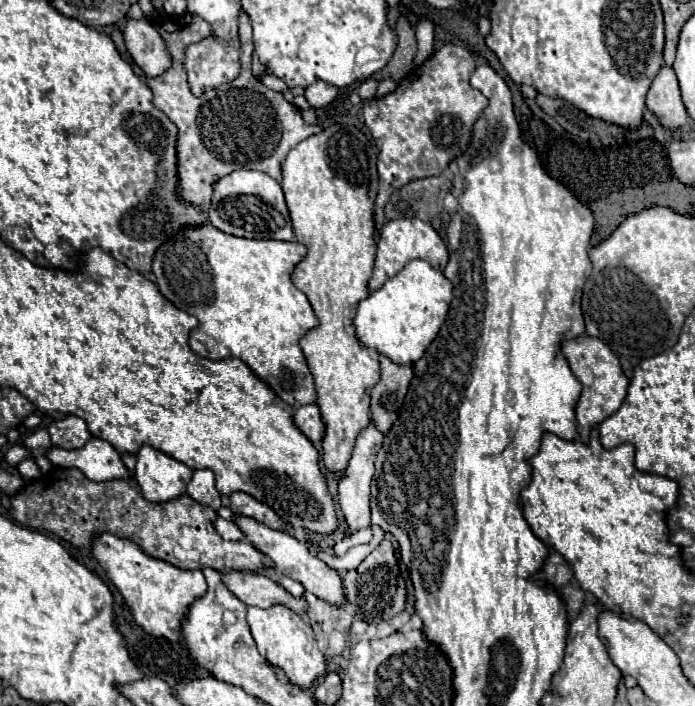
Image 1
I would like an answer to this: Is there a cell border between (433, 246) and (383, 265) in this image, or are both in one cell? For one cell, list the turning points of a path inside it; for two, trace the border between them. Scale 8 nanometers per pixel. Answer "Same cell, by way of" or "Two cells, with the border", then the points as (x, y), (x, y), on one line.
Same cell, by way of (412, 234), (402, 257), (381, 255)

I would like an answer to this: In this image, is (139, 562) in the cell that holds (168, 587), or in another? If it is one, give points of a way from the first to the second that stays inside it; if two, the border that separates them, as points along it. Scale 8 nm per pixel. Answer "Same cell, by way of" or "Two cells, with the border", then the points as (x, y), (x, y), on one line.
Same cell, by way of (154, 569)

